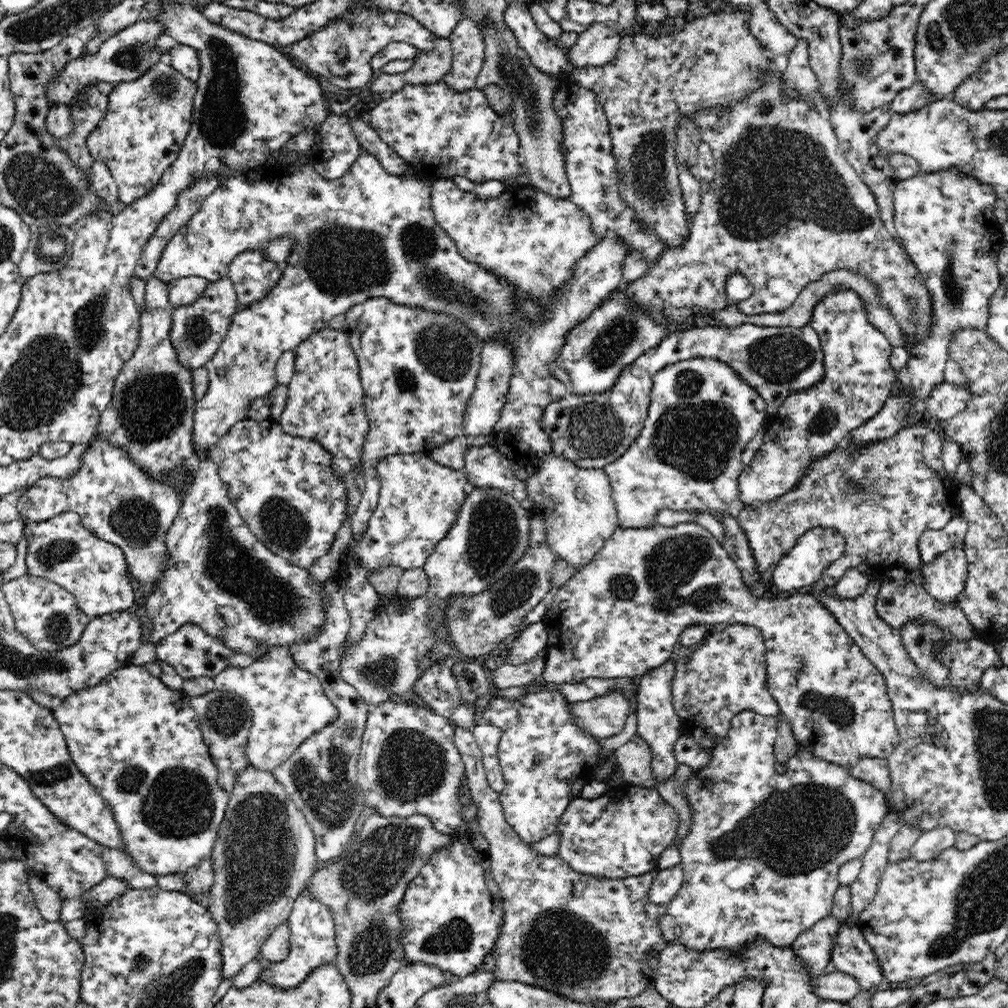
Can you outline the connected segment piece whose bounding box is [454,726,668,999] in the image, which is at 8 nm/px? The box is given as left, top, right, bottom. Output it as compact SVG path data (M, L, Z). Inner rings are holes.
M457 726L454 732L455 744L465 764L465 776L477 806L479 833L490 843L492 873L500 888L501 904L505 910L505 920L502 921L496 942L497 964L493 969L495 982L538 982L538 986L554 986L554 990L566 990L566 994L578 994L578 998L590 998L590 994L606 994L606 998L628 998L646 988L655 987L658 955L668 944L663 940L657 923L667 914L667 905L650 903L647 897L659 870L642 877L608 881L574 873L558 854L542 856L534 852L506 821L499 792L490 786L486 778L483 754L474 735L470 730Z

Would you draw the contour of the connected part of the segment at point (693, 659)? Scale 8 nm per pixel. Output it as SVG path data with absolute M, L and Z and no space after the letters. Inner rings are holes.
M746 624L711 630L704 644L675 662L671 704L681 721L682 735L695 738L699 748L714 749L728 736L732 718L751 710L777 716L778 701L767 685L766 647L761 631Z

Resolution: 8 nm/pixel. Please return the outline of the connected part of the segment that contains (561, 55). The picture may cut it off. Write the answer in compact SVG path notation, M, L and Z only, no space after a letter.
M517 2L508 4L505 19L518 44L528 53L532 65L548 74L570 73L574 70L569 51L578 40L577 32L561 31L558 37L550 38L535 24L528 6Z

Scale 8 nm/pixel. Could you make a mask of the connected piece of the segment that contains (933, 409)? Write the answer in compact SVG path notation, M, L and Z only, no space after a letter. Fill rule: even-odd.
M944 381L934 388L931 398L928 399L926 414L932 417L932 423L946 423L966 409L970 400L970 391L964 385L950 385L950 382Z

